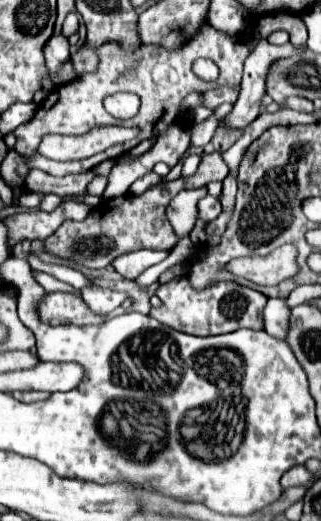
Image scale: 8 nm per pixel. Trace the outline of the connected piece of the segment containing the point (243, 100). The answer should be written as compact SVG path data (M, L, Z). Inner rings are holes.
M262 38L262 40L256 44L256 48L252 50L252 54L250 54L250 56L246 58L246 62L244 62L244 78L242 78L242 84L240 84L242 90L240 90L240 96L238 96L238 100L236 100L236 104L234 104L234 110L232 110L228 116L224 116L224 118L220 120L220 124L226 126L226 128L230 128L230 130L240 130L240 132L244 132L246 126L248 126L250 122L254 122L254 120L262 114L262 96L266 94L266 76L268 76L272 64L274 64L276 60L280 60L280 58L298 56L298 54L302 54L302 52L304 52L304 46L294 46L292 42L288 42L288 44L284 44L284 46L274 46L274 44L270 44L266 38Z

